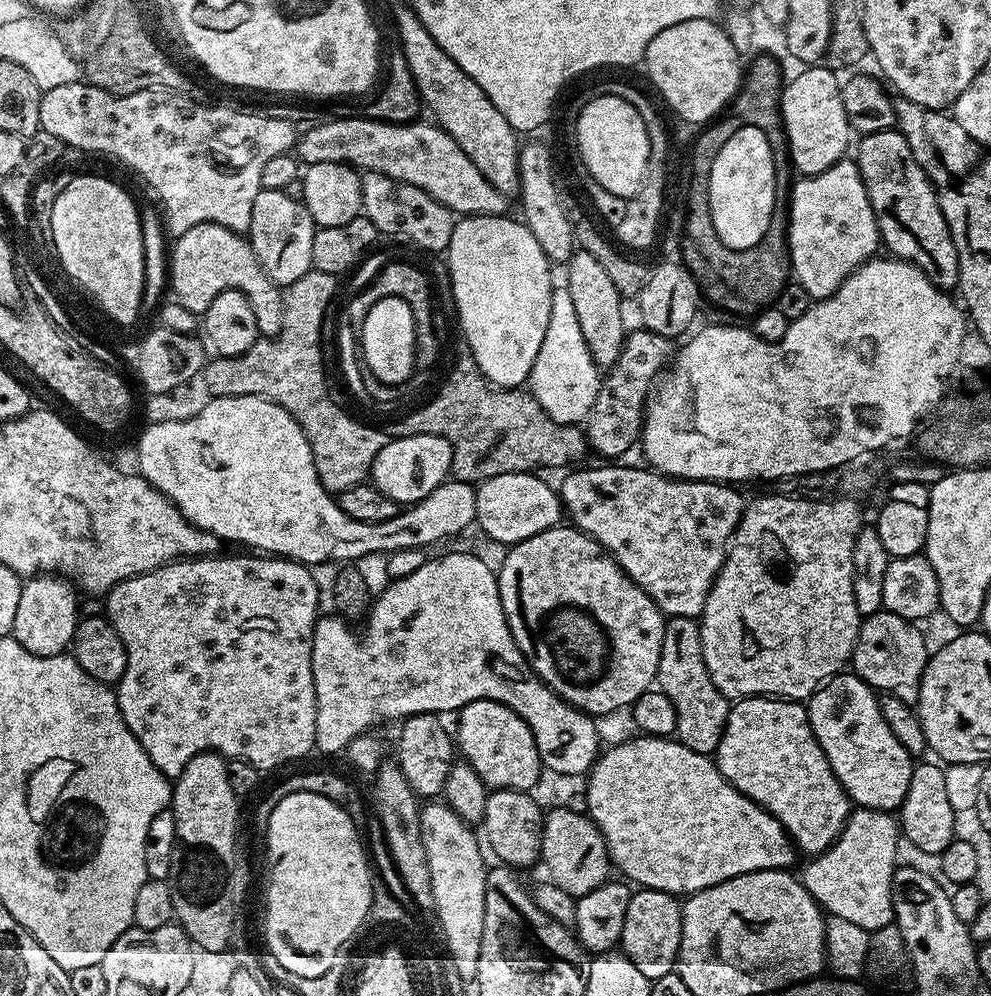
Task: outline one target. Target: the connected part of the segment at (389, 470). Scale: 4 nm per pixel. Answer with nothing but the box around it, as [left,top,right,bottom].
[370,434,452,506]

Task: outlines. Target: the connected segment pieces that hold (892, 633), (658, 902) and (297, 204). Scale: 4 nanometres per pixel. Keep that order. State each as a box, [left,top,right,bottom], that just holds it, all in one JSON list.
[[850,610,930,706],[619,888,683,980],[246,188,316,286]]

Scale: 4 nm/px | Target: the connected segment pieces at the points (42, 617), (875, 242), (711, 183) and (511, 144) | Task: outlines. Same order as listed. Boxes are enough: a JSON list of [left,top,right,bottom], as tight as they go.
[[10,574,78,656],[788,158,882,301],[708,124,776,250],[392,2,522,194]]

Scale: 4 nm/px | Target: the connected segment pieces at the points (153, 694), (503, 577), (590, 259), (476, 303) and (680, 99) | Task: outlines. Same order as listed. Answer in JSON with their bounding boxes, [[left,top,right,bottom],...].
[[106,554,321,778],[496,526,666,718],[566,248,626,370],[446,215,553,388],[642,19,742,126]]

